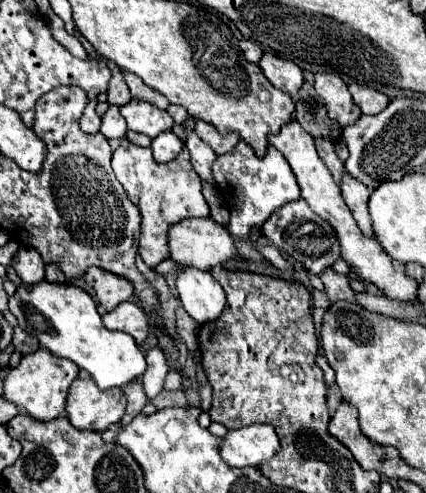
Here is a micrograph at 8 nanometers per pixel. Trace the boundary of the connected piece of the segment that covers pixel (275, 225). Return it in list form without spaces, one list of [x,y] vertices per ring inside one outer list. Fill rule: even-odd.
[[[295,200],[291,204],[281,206],[271,214],[271,218],[263,224],[263,234],[273,242],[277,250],[287,254],[289,258],[297,260],[303,264],[303,268],[311,274],[321,274],[325,268],[329,268],[335,260],[339,260],[339,242],[335,236],[335,230],[331,228],[329,222],[319,218],[307,202]]]

